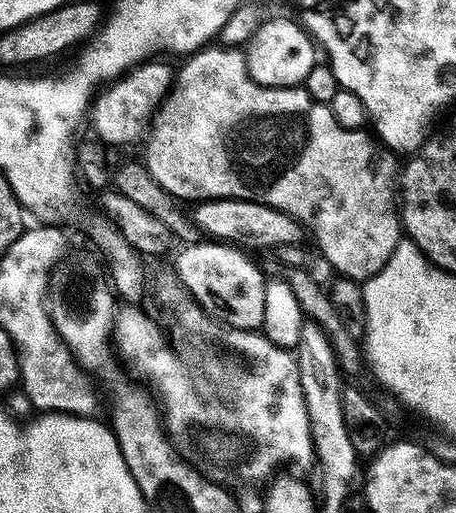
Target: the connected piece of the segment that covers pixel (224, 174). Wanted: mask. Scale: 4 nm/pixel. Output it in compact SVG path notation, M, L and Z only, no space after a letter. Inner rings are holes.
M209 45L185 58L183 60L184 68L181 71L177 70L174 75L174 82L170 93L168 93L167 98L159 106L159 110L155 113L155 118L151 121L150 130L146 135L146 142L148 144L144 147L144 157L142 157L142 163L148 169L148 171L153 175L154 181L156 181L165 190L168 190L170 194L175 195L177 199L181 201L187 201L187 199L192 199L191 201L203 201L206 199L249 199L255 203L266 203L269 207L278 209L282 213L287 215L292 215L295 219L299 220L300 223L304 224L307 228L310 228L310 235L316 238L316 243L320 246L318 249L319 254L324 256L324 258L330 261L333 272L339 273L341 276L346 276L350 279L355 279L357 281L366 281L371 275L376 275L382 269L382 265L386 265L386 261L390 261L390 253L394 253L394 249L402 241L402 215L398 210L398 163L396 167L397 156L393 152L389 151L383 143L380 142L379 138L367 135L367 130L361 129L358 131L351 131L346 129L342 125L338 125L338 121L334 117L331 106L327 103L314 103L308 92L304 90L303 86L299 87L263 87L262 84L254 82L251 77L248 76L248 66L244 61L244 51L240 49L233 49L230 47L225 47L223 45Z

